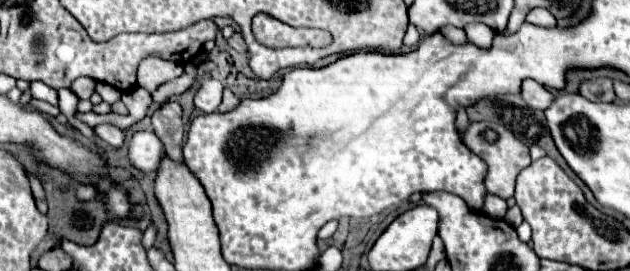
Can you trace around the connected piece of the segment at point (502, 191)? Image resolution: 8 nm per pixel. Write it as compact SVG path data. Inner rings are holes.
M471 122L467 126L467 130L461 132L461 140L469 150L473 150L477 156L481 156L485 160L485 164L489 168L487 176L485 176L487 192L497 194L505 200L511 198L513 190L515 190L517 174L531 164L529 148L525 144L521 144L521 140L517 140L513 136L513 132L509 132L507 128L501 128L499 124L493 124L493 122Z

